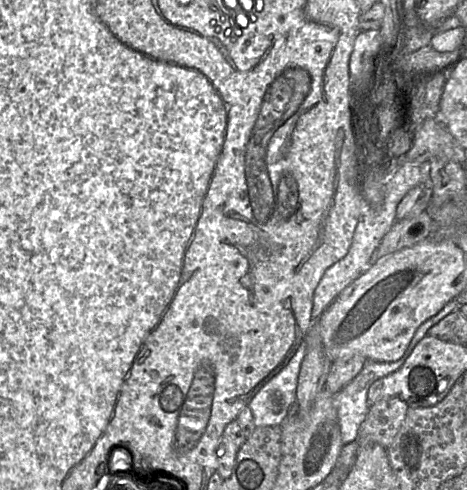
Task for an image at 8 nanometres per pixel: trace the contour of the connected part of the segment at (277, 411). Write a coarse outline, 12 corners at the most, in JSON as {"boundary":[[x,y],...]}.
{"boundary":[[303,340],[288,364],[251,399],[255,427],[297,414]]}

